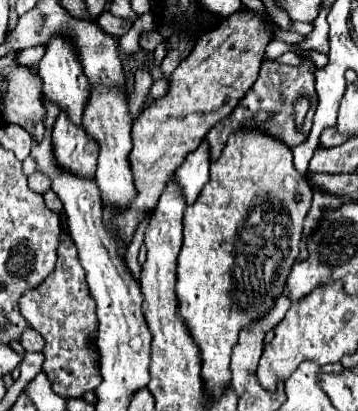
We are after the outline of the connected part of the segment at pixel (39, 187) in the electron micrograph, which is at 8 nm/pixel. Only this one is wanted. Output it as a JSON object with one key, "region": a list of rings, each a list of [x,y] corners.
{"region":[[[35,171],[28,177],[29,187],[42,195],[51,188],[50,184],[49,178],[42,172]]]}

